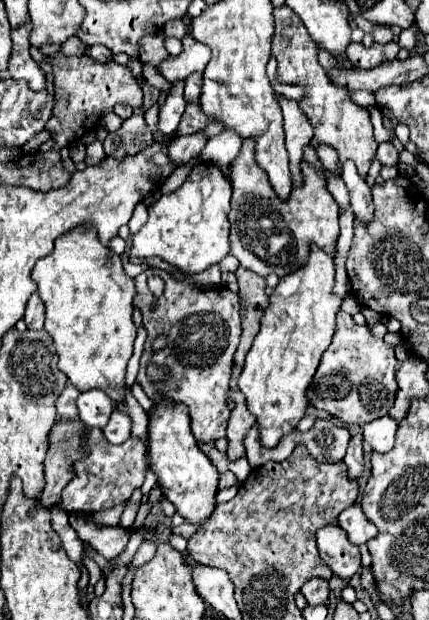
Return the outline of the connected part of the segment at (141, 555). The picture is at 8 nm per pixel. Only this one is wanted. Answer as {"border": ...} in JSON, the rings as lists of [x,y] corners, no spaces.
{"border":[[[148,539],[148,541],[144,541],[144,543],[140,545],[140,549],[136,551],[132,565],[134,565],[134,567],[144,565],[146,561],[150,561],[150,559],[154,557],[154,551],[156,551],[156,543],[154,543],[154,541],[150,541],[150,539]]]}

